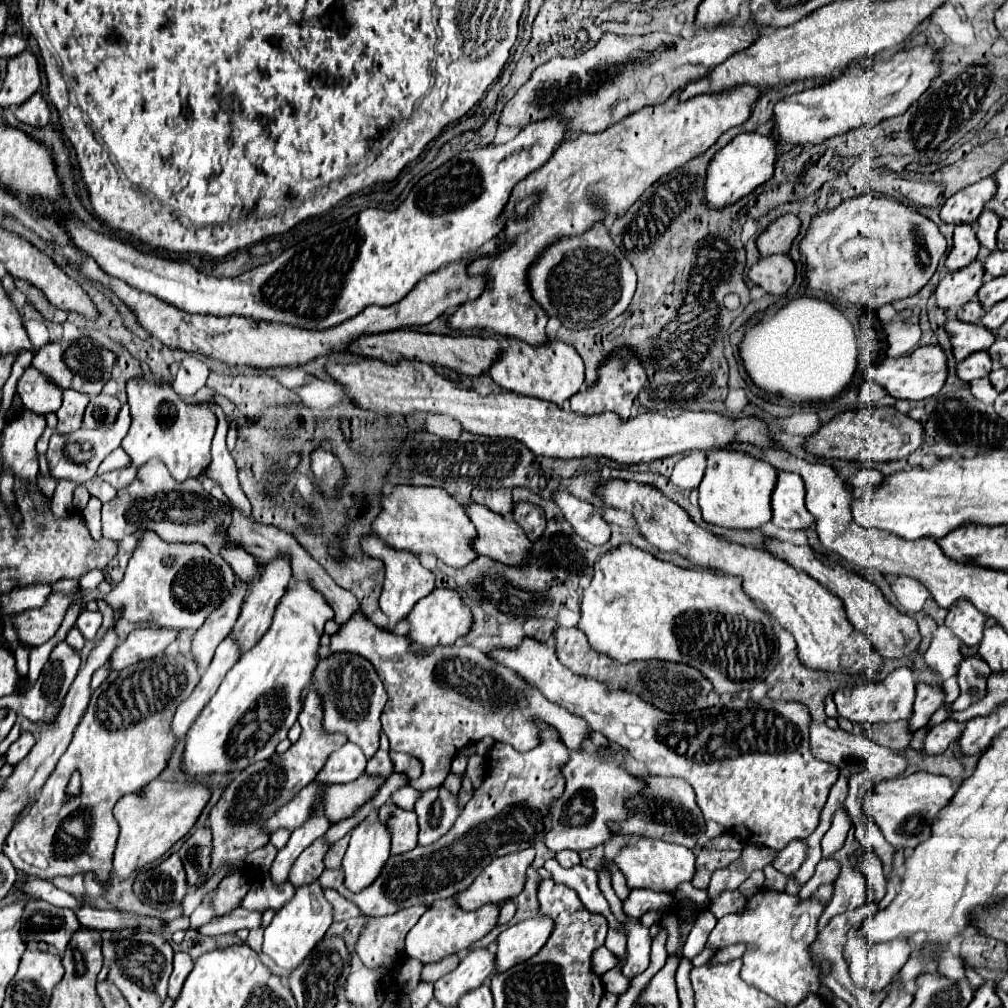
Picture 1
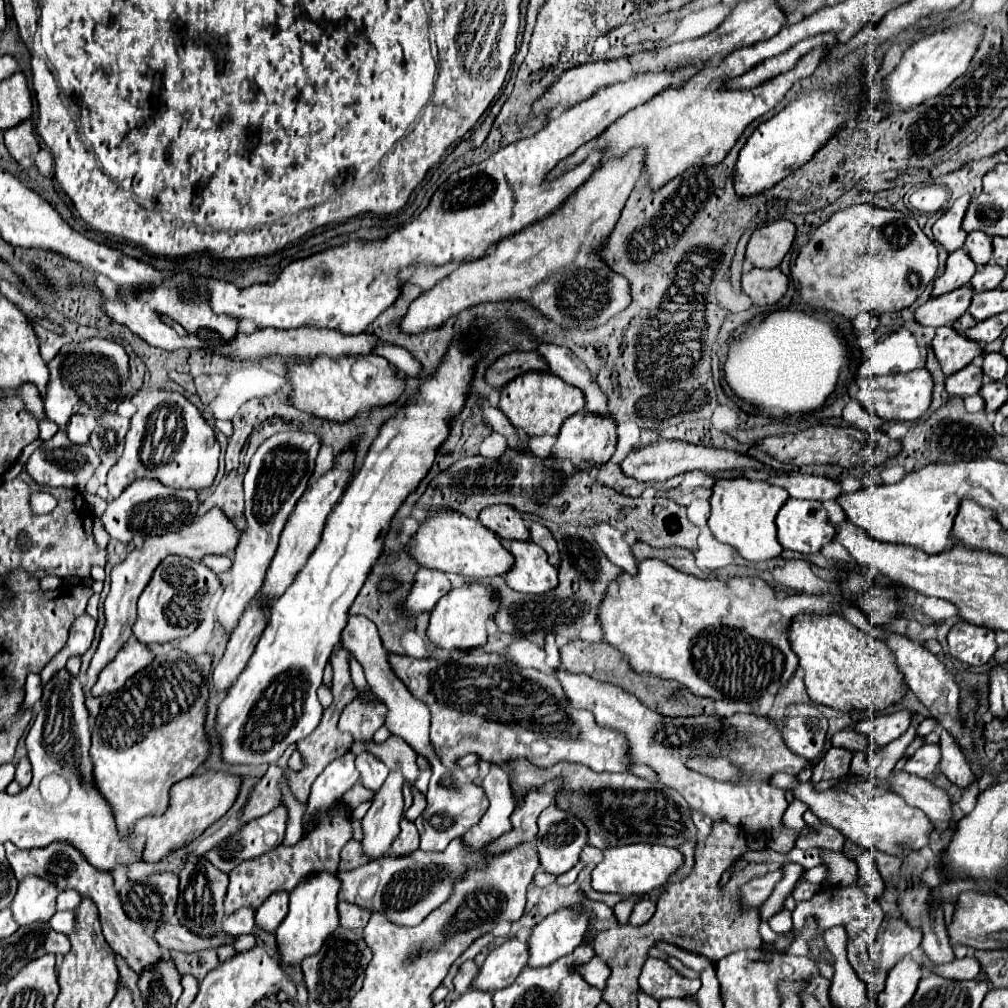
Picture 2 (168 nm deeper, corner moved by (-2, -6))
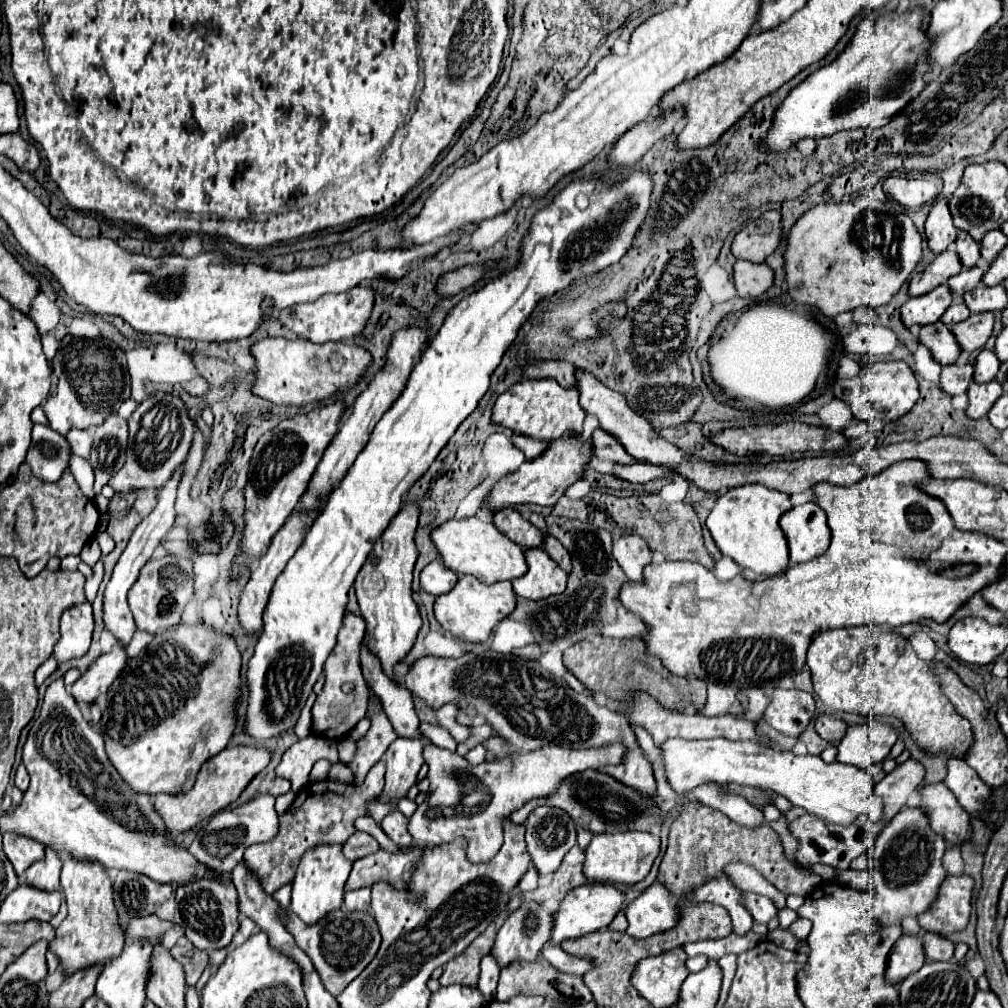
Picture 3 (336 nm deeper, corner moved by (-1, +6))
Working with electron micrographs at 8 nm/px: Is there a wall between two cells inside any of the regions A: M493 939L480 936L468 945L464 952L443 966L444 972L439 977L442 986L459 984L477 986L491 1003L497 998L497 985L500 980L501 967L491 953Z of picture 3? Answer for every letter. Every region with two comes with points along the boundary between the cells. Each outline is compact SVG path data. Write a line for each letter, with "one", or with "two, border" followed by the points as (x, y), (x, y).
A: two, border (488, 954), (480, 960), (478, 965), (477, 985)

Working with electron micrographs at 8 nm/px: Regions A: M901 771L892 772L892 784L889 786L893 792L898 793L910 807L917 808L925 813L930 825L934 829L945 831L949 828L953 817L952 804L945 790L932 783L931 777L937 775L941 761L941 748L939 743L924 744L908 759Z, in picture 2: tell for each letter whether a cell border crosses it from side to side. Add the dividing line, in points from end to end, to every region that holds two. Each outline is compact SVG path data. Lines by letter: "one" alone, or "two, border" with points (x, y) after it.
A: two, border (901, 770), (922, 778), (930, 778)

